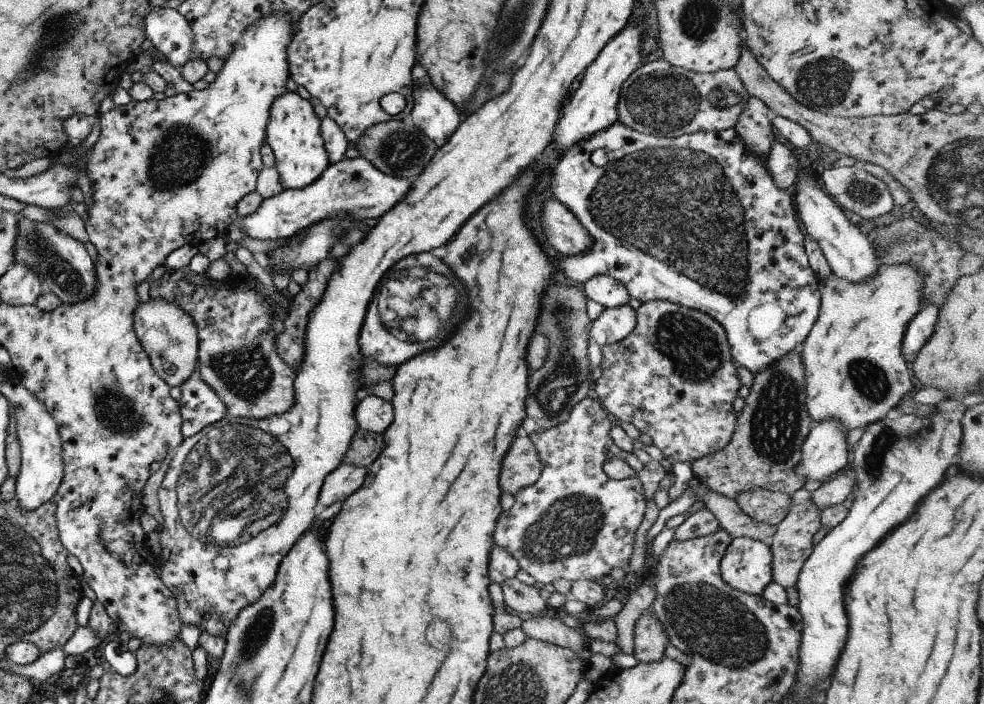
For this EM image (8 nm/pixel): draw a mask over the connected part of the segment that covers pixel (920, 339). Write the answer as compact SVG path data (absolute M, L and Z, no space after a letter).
M935 305L923 306L905 327L901 352L904 358L913 357L929 340L936 323L938 310Z

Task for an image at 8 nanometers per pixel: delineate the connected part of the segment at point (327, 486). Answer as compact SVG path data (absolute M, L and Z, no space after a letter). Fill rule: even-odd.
M341 463L325 476L319 491L319 504L328 507L333 503L342 503L361 486L365 472L364 468Z

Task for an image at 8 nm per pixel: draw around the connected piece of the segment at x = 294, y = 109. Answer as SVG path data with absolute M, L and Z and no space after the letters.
M285 91L277 95L268 110L268 123L266 126L265 142L273 151L275 168L279 173L280 183L284 189L300 189L307 186L317 178L327 165L327 155L324 149L324 142L320 135L320 119L315 115L313 107L307 99L303 99L295 91Z

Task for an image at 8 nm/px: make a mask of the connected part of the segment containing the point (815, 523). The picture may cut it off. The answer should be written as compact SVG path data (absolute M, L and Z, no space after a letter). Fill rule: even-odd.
M803 488L795 491L791 496L791 504L785 518L775 526L772 534L770 551L772 554L772 582L783 588L794 586L799 571L814 547L811 543L815 532L821 527L820 508L812 501L811 493Z

